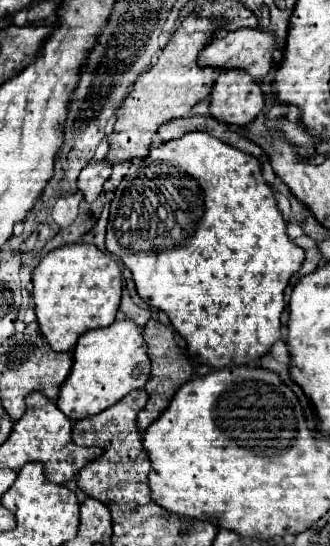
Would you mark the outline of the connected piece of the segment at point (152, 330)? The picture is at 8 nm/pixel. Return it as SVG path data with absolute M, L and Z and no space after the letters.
M150 319L146 325L144 325L144 339L148 341L148 355L150 355L150 361L152 361L152 371L150 371L150 377L144 385L144 389L148 391L150 399L146 403L146 407L138 413L138 427L142 431L146 431L162 413L164 409L170 405L172 397L176 395L176 391L186 383L190 381L194 369L192 369L192 363L190 359L186 357L186 353L176 345L176 339L174 339L174 331L166 325L162 325L160 321L156 319Z

